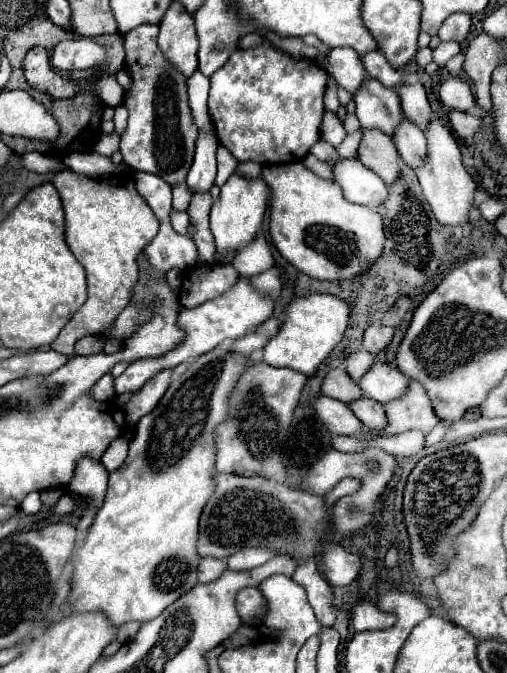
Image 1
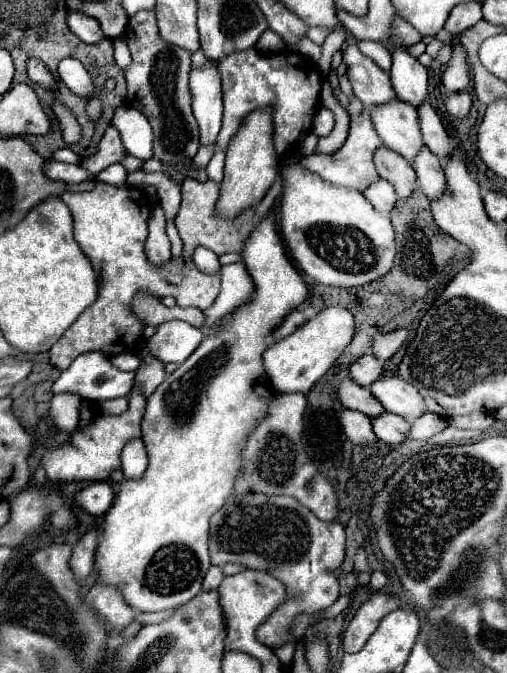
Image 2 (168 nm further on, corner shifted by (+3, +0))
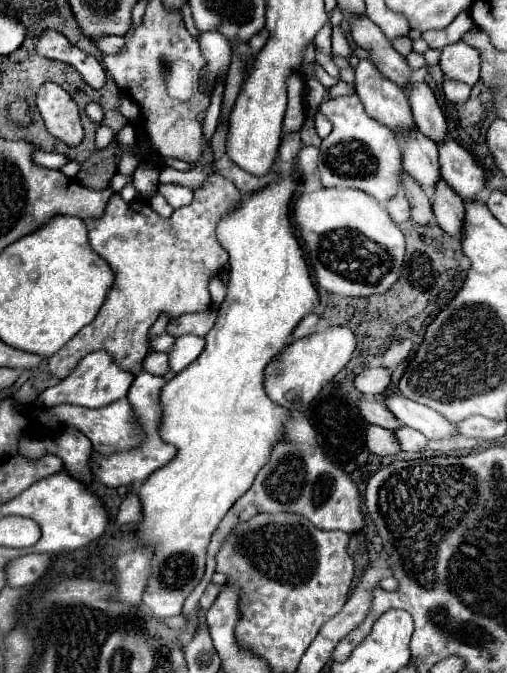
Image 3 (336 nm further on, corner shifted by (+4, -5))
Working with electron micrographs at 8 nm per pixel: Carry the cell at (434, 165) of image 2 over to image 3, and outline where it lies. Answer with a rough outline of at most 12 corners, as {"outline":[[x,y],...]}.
{"outline":[[444,179],[434,185],[432,213],[436,223],[458,237],[464,203]]}

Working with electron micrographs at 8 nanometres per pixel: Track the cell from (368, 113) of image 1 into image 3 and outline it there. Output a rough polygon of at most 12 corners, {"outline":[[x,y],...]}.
{"outline":[[400,135],[404,171],[430,191],[440,177],[436,143]]}

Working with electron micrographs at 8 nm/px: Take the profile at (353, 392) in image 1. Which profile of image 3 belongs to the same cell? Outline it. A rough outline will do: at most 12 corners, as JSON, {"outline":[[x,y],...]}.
{"outline":[[378,399],[358,401],[368,423],[396,431],[398,419]]}

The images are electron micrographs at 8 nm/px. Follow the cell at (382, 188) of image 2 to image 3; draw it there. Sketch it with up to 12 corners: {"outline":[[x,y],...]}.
{"outline":[[398,191],[384,209],[392,215],[394,223],[410,219],[408,201]]}

